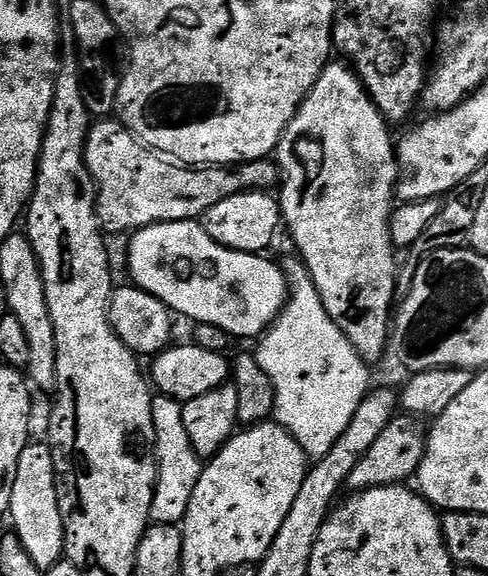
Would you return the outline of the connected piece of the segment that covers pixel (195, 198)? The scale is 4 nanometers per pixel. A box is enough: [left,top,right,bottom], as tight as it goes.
[85,117,281,233]

